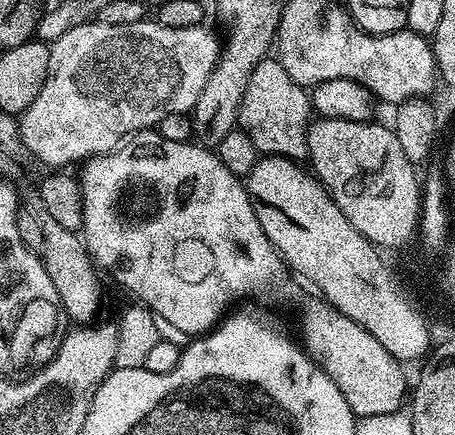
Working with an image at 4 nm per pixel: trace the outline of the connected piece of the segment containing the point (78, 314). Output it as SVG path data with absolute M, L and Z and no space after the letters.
M44 217L43 224L43 252L41 259L47 274L53 282L53 288L57 288L59 305L62 313L72 318L72 323L85 324L99 308L99 278L97 267L91 261L91 253L87 251L87 245L76 231L61 228L57 220Z

